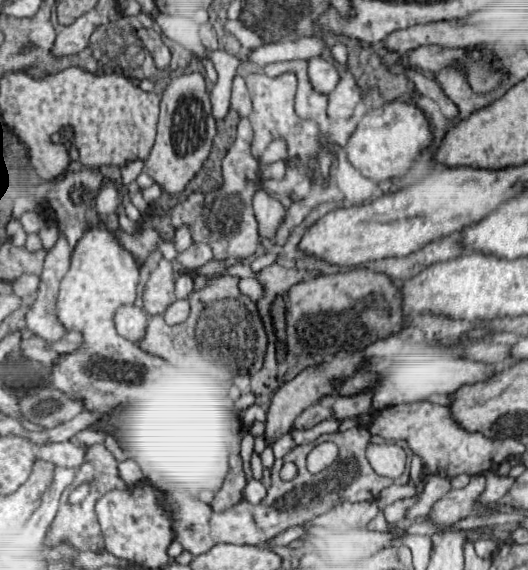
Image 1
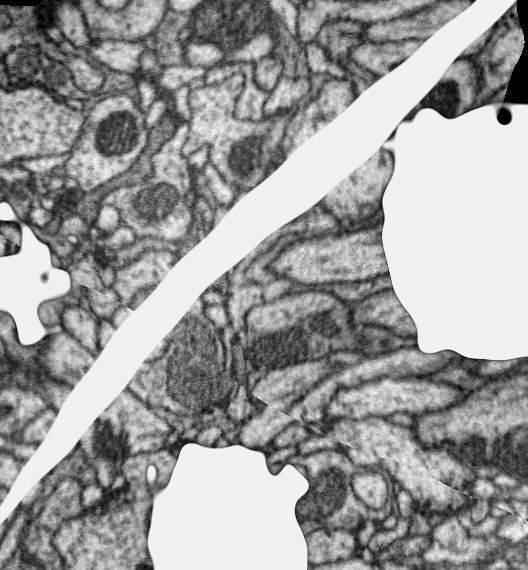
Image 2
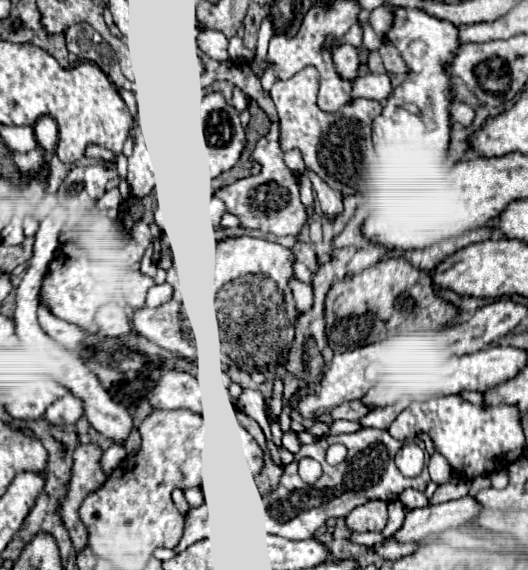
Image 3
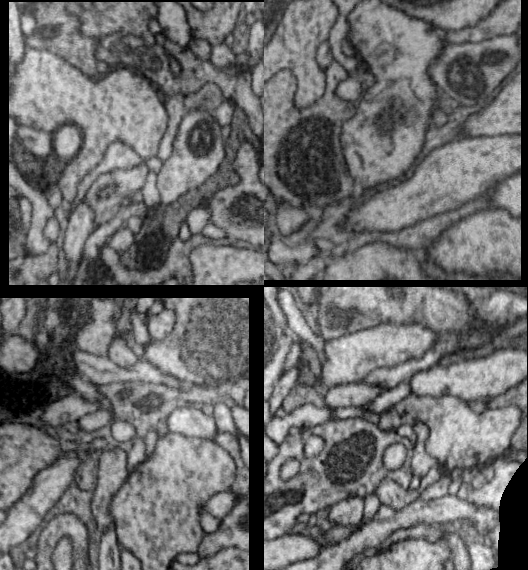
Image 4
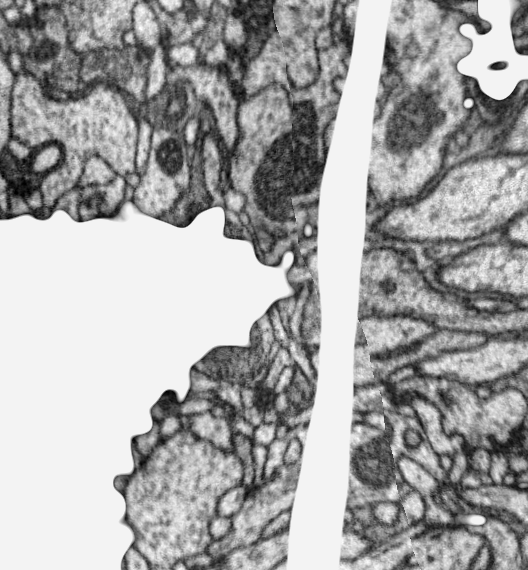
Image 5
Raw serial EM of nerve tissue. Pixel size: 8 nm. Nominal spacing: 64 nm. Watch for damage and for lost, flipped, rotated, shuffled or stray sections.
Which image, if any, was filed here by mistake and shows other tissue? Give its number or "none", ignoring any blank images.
none

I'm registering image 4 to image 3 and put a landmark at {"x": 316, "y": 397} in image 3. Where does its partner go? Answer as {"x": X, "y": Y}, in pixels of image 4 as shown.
{"x": 307, "y": 385}

